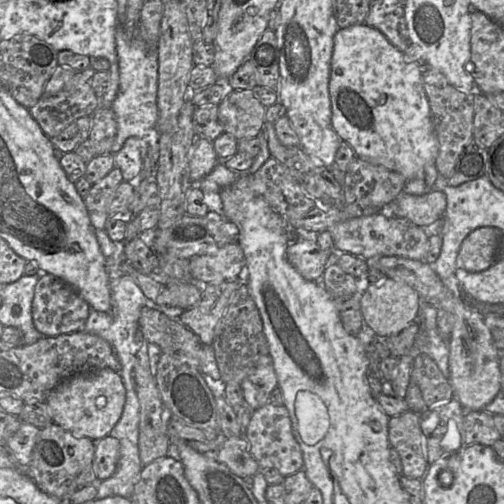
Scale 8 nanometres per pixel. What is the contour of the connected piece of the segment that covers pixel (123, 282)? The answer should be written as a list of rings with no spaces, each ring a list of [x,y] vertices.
[[[112,273],[110,277],[110,290],[112,304],[111,311],[100,312],[91,308],[82,330],[98,335],[108,341],[120,361],[121,369],[119,374],[126,389],[126,402],[121,418],[111,433],[115,433],[117,431],[119,435],[124,435],[124,432],[127,433],[127,430],[138,430],[139,432],[140,404],[135,392],[134,366],[137,353],[137,333],[139,332],[141,309],[144,306],[156,308],[157,305],[146,298],[135,281],[129,275],[124,273]]]

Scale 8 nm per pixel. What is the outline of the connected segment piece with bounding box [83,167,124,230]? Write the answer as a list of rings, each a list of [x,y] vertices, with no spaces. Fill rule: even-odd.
[[[114,167],[104,178],[93,184],[84,199],[91,225],[95,230],[105,230],[109,220],[109,207],[115,191],[123,176],[119,168]]]

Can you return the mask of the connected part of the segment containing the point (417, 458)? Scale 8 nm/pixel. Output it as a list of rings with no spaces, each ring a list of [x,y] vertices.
[[[408,410],[389,418],[388,439],[401,459],[402,473],[411,479],[422,479],[429,463],[423,444],[419,415]]]

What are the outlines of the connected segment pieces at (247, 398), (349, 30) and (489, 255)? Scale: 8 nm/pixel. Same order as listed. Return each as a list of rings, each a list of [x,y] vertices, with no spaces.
[[[270,355],[263,357],[254,373],[241,383],[244,401],[252,410],[261,408],[269,402],[269,396],[277,386],[278,380],[272,359]]]
[[[366,23],[338,29],[334,36],[329,80],[331,121],[334,130],[342,141],[347,142],[354,149],[356,157],[360,157],[373,164],[382,165],[389,170],[396,171],[402,174],[407,180],[422,176],[424,166],[429,162],[435,162],[438,153],[438,142],[433,129],[429,101],[424,90],[422,71],[423,68],[414,62],[409,62],[404,53],[392,45],[381,31]]]
[[[481,227],[471,232],[463,241],[457,268],[468,272],[487,270],[499,257],[503,232],[493,227]]]

